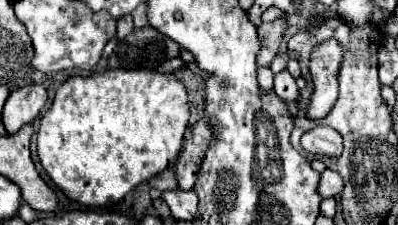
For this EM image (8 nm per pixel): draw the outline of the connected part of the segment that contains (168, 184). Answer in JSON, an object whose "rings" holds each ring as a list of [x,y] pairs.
{"rings":[[[167,168],[167,170],[161,172],[159,176],[151,178],[149,184],[151,184],[153,188],[159,188],[161,192],[163,192],[163,190],[175,190],[175,188],[179,188],[179,186],[177,186],[177,180],[175,180],[175,172],[173,172],[173,168]]]}

